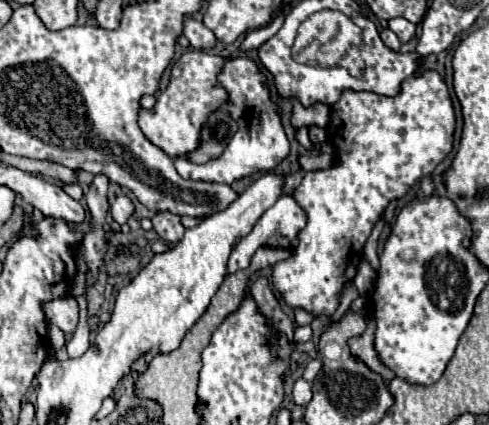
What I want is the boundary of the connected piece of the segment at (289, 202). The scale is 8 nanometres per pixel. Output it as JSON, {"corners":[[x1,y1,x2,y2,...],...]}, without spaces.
{"corners":[[291,193,281,195,279,201,261,215,261,219,255,223,253,231,235,245,235,249,231,251,229,261,227,261,227,273,235,273,239,269,247,269,249,263,251,263,253,253,257,251,257,247,283,247,283,249,297,247,297,243,299,243,299,231,305,225,307,225,307,213,305,213,305,209,295,201,295,197]]}

